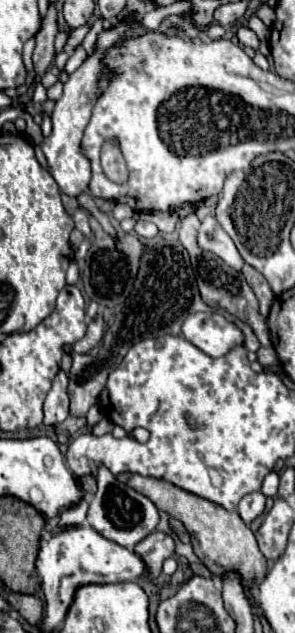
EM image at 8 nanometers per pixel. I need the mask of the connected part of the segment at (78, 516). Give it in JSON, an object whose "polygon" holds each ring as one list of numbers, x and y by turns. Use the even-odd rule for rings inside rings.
{"polygon":[[81,500,79,506,65,510,59,516,59,526,87,526,87,502]]}

